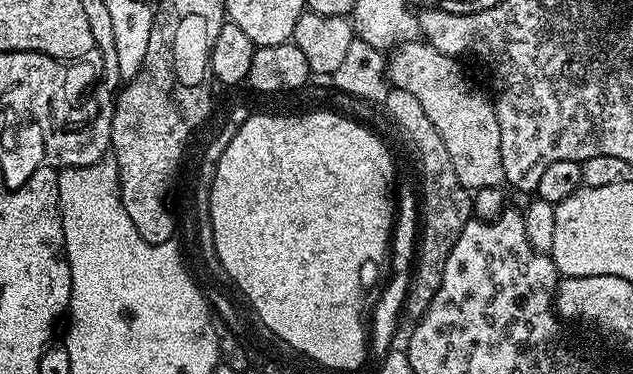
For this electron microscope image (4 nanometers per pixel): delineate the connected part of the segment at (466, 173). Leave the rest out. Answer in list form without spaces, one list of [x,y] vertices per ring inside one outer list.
[[[424,39],[400,44],[387,57],[387,81],[392,88],[411,91],[415,99],[419,99],[423,111],[427,111],[427,119],[435,123],[435,131],[443,138],[443,147],[447,147],[447,155],[451,155],[451,164],[455,166],[455,175],[459,175],[459,183],[470,191],[476,189],[493,189],[505,181],[501,166],[501,121],[497,117],[498,106],[489,102],[489,97],[461,70],[462,62],[456,57],[440,53]]]

